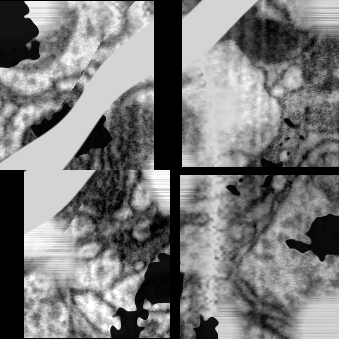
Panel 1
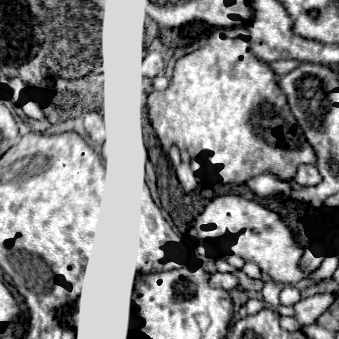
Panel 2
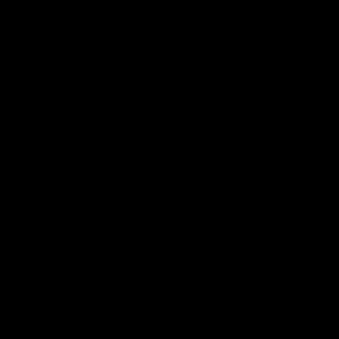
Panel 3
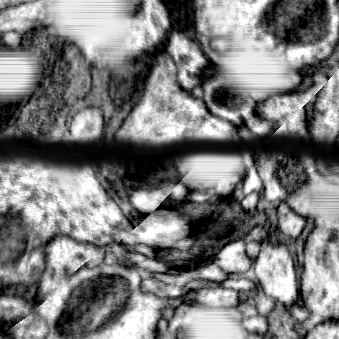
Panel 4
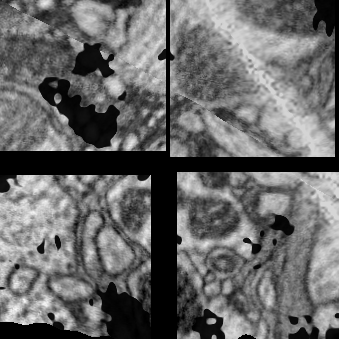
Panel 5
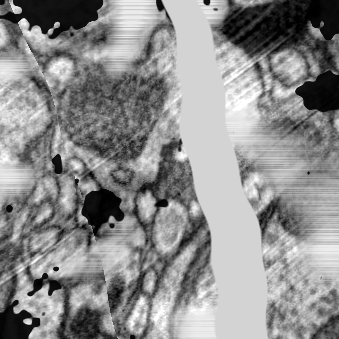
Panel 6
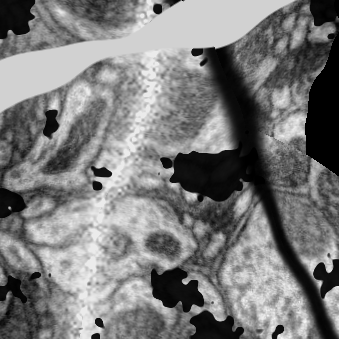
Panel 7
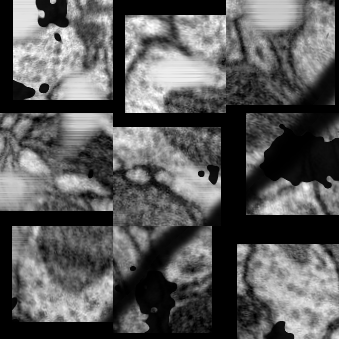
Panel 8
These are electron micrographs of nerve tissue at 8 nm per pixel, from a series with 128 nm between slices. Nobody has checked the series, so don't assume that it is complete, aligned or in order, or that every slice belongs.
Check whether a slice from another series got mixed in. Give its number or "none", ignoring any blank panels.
none

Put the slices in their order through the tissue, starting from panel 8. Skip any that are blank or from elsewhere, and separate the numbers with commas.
8, 6, 5, 7, 1, 2, 4

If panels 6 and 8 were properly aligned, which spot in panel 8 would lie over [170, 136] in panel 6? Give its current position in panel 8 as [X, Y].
[157, 174]

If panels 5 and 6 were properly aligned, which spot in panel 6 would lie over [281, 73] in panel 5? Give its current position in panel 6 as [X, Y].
[72, 95]

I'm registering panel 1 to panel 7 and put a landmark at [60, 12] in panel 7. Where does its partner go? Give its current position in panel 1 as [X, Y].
[9, 77]

